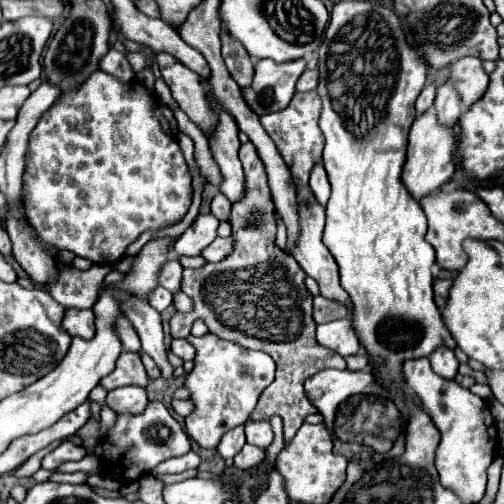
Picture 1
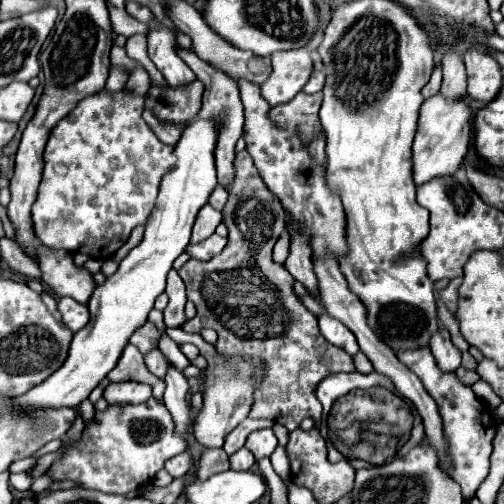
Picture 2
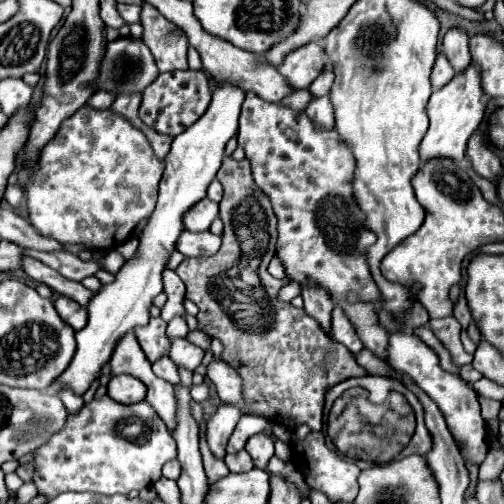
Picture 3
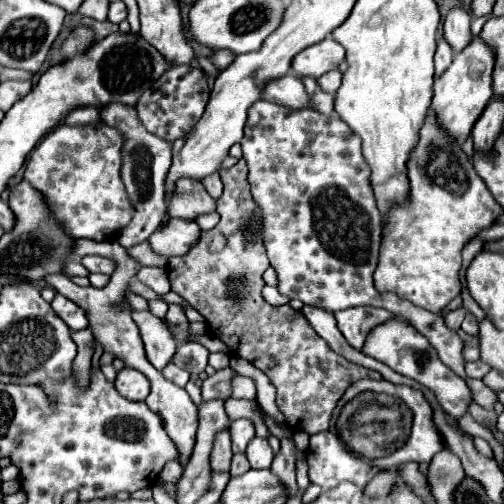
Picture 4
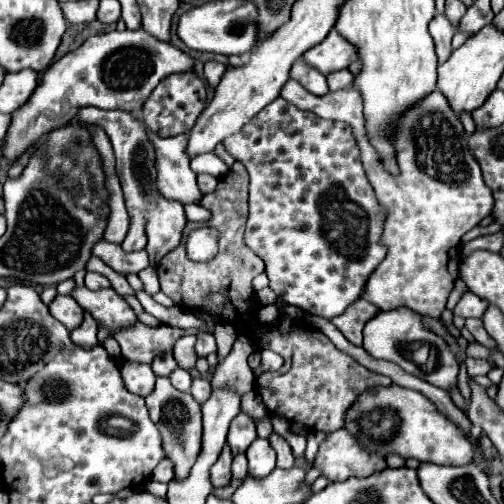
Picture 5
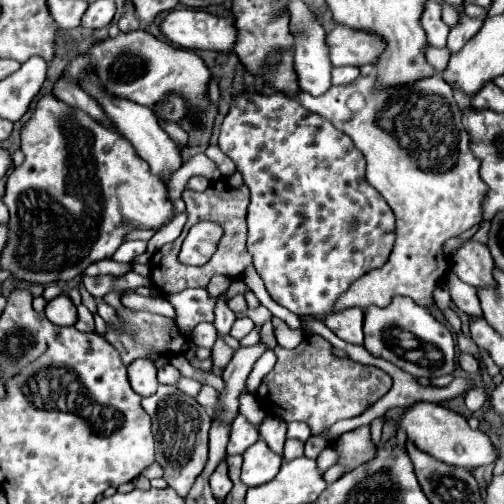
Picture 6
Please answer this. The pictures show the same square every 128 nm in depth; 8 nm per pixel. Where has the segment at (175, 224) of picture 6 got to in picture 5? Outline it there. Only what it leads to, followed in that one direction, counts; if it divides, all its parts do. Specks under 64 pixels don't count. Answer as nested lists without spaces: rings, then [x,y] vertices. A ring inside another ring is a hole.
[[[188,204],[184,210],[186,210],[186,218],[188,218],[190,222],[208,222],[208,220],[210,220],[210,214],[208,214],[206,208],[202,208],[202,206]]]

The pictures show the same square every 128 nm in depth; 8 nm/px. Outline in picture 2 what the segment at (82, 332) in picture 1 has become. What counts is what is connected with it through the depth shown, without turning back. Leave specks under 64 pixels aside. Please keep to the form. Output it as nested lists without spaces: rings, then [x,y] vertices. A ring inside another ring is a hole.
[[[60,298],[58,310],[60,310],[60,314],[62,314],[62,322],[64,322],[72,332],[78,332],[78,330],[86,328],[88,322],[90,322],[88,306],[86,306],[86,304],[76,304],[76,300]]]

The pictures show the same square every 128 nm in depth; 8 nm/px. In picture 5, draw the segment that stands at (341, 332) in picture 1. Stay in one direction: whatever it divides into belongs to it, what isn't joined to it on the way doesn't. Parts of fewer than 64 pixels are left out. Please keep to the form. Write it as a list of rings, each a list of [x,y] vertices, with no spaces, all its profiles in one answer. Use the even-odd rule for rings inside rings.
[[[356,300],[356,304],[350,304],[344,314],[332,318],[332,324],[340,328],[340,332],[346,336],[348,342],[362,346],[362,328],[368,320],[372,320],[372,316],[376,316],[376,312],[380,310],[374,304],[366,300]]]

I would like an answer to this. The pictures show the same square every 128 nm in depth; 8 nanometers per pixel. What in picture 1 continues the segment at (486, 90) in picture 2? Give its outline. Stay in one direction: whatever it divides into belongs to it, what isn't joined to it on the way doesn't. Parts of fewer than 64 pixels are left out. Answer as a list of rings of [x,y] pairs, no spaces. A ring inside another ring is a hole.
[[[474,56],[460,58],[452,64],[448,78],[466,106],[472,106],[488,88],[488,74],[482,68],[482,60]]]

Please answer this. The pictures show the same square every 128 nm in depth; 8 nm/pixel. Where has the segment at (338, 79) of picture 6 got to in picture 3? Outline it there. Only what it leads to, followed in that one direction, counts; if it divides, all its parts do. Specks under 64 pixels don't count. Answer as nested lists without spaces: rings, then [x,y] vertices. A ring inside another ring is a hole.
[[[324,70],[312,84],[310,84],[310,94],[312,96],[326,96],[328,92],[330,92],[330,86],[332,86],[332,80],[334,80],[334,76],[332,76],[332,72],[328,72],[328,70]]]

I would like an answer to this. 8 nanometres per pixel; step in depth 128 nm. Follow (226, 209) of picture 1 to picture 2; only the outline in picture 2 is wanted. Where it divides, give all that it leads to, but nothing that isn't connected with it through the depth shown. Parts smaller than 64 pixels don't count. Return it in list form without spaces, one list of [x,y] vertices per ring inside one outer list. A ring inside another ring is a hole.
[[[216,186],[216,188],[214,188],[214,192],[210,194],[208,204],[210,204],[212,208],[216,208],[216,210],[222,210],[222,208],[224,208],[224,204],[226,204],[226,200],[228,200],[228,192],[226,192],[224,188]]]

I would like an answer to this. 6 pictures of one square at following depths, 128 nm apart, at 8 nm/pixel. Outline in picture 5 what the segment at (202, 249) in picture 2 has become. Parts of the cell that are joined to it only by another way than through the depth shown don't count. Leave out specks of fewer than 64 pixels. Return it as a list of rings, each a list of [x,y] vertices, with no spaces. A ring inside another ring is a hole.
[[[160,198],[156,206],[148,212],[148,224],[146,224],[146,234],[148,234],[148,256],[150,256],[150,266],[158,266],[158,262],[178,248],[182,240],[182,230],[186,226],[186,216],[184,208],[172,200]]]

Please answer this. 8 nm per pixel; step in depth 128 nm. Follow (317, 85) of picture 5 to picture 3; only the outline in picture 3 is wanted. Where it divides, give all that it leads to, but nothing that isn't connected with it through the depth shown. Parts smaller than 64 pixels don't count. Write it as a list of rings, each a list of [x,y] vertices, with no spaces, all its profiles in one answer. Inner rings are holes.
[[[328,96],[322,98],[312,98],[312,102],[306,108],[308,118],[324,130],[332,130],[334,128],[334,120],[332,120],[332,104],[328,104]]]

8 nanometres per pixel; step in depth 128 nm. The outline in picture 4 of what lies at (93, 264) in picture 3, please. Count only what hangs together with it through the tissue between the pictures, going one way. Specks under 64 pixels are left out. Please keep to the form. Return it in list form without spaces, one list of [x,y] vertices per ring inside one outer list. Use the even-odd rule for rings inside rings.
[[[68,260],[68,264],[64,264],[62,266],[62,272],[66,274],[66,276],[88,276],[90,272],[86,270],[86,266],[80,262],[80,260]]]

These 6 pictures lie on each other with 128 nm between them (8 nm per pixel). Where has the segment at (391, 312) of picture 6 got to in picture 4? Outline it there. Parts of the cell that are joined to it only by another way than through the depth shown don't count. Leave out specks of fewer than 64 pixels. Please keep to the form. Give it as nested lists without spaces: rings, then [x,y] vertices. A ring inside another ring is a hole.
[[[390,320],[390,322],[384,322],[382,326],[376,326],[368,334],[362,352],[384,362],[398,374],[408,376],[408,378],[420,382],[422,386],[426,386],[428,390],[432,390],[438,404],[442,406],[442,410],[448,416],[452,416],[454,420],[460,420],[468,412],[472,394],[470,394],[466,382],[458,374],[454,374],[446,364],[442,364],[436,350],[428,344],[428,340],[424,340],[424,336],[420,332],[416,332],[416,328],[412,324],[402,322],[402,320]]]

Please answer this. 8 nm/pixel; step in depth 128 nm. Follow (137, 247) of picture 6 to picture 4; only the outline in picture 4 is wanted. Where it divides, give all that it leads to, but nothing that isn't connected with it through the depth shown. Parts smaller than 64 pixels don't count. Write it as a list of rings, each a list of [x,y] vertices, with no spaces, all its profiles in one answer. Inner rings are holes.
[[[112,102],[106,104],[100,110],[100,118],[108,124],[118,128],[124,136],[124,148],[122,148],[122,156],[124,156],[124,164],[122,164],[122,180],[126,184],[128,196],[132,200],[132,204],[136,204],[136,212],[132,222],[124,228],[124,232],[120,232],[118,242],[124,248],[130,248],[134,244],[140,244],[144,240],[150,238],[150,234],[162,224],[164,216],[166,216],[166,188],[164,188],[164,178],[168,174],[168,168],[172,164],[172,144],[160,140],[158,136],[152,136],[142,122],[138,120],[136,108],[122,104],[122,102]]]

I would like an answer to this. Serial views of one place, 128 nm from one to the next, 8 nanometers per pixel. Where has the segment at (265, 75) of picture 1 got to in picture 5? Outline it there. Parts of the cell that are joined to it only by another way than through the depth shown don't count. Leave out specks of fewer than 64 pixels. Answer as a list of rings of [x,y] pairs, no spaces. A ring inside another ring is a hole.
[[[332,30],[320,44],[302,54],[302,60],[322,74],[330,74],[348,68],[358,60],[358,54],[350,42],[346,42],[336,30]]]

